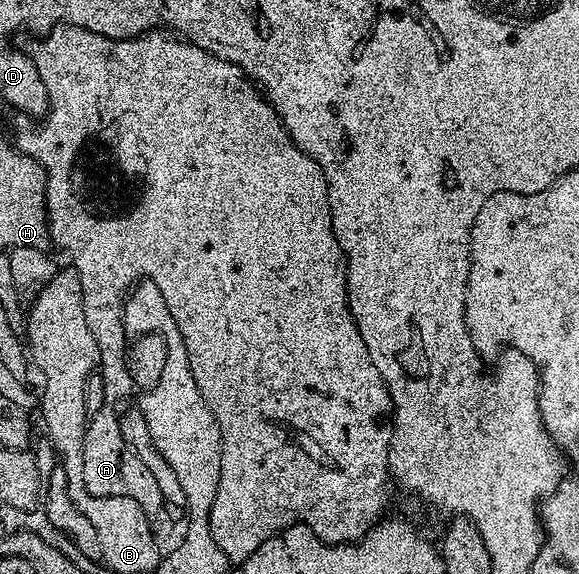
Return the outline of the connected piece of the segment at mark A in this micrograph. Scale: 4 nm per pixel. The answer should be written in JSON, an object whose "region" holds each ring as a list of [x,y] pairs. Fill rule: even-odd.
{"region":[[[110,405],[102,406],[91,417],[88,437],[80,440],[82,447],[82,487],[85,494],[101,501],[105,495],[126,495],[131,504],[146,515],[154,515],[162,507],[162,487],[148,464],[126,448],[122,423]]]}

